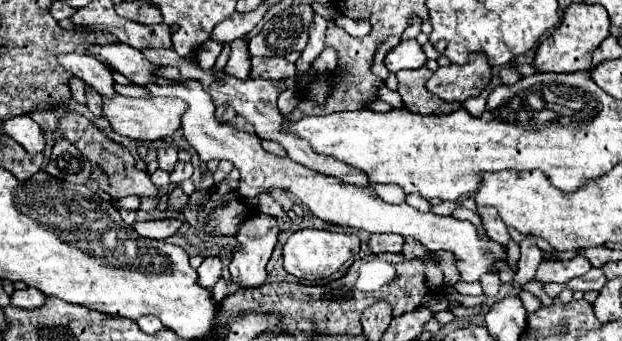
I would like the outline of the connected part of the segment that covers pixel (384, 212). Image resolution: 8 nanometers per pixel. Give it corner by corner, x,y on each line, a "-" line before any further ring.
159,66
155,70
157,78
167,80
169,84
157,84
157,82
149,82
143,84
141,88
145,88
149,92
149,96
175,96
181,98
187,104
187,110
183,114
181,120
181,130
185,132
185,138
189,142
189,146
197,152
199,160
203,164
211,162
211,160
229,160
235,164
235,168
241,172
241,180
239,180
239,192
245,198
253,198
257,196
261,190
265,188
283,188
283,190
291,190
303,204
309,206
309,210
331,224
339,224
339,226
351,226
351,228
361,228
367,232
393,232
393,234
401,234
401,236
413,236
417,242
421,242
425,248
429,248
431,252
435,250
451,250
457,256
457,268
461,272
461,280
465,282
475,282
479,280
481,274
489,272
491,268
495,268
495,260
499,258
507,258
507,252
503,246
495,244
495,242
487,242
483,240
475,226
467,220
457,220
455,216
439,216
433,212
419,212
413,206
401,202
401,204
387,204
383,202
375,192
371,192
371,188
359,188
353,184
347,184
339,178
333,176
325,176
321,172
315,172
291,158
279,158
273,156
269,152
265,152
261,148
261,138
249,132
241,132
237,128
233,128
231,124
223,124
215,118
215,104
209,96
209,92
203,88
203,84
199,80
189,80
185,76
181,76
179,68
175,66

